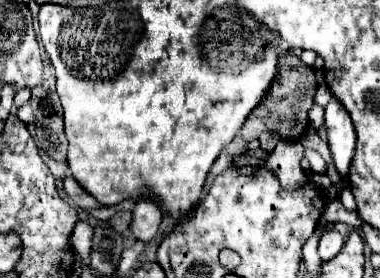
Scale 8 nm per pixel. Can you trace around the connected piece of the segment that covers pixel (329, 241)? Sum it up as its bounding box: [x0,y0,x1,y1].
[318,229,345,260]

